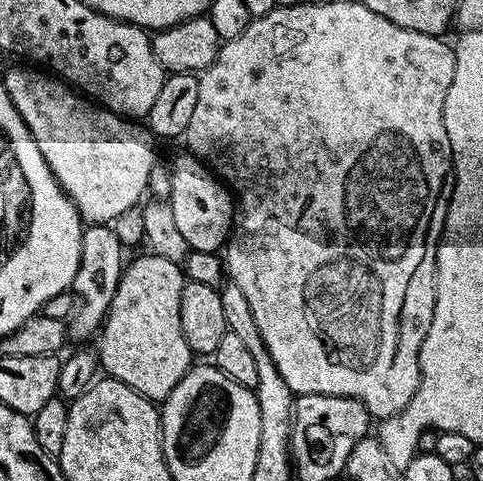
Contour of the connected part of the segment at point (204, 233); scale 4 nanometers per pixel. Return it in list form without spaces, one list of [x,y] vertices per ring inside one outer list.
[[[182,152],[170,163],[172,192],[169,199],[177,232],[191,250],[214,254],[226,247],[237,221],[237,202],[230,189],[212,174],[194,154]]]

